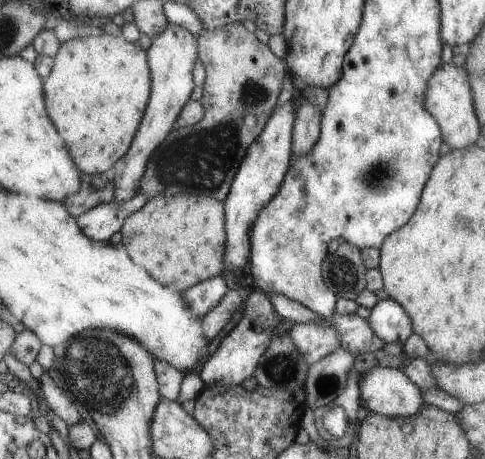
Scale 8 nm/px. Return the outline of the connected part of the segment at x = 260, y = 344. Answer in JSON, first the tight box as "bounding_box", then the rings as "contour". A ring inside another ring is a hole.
{"bounding_box":[198,287,275,388],"contour":[[[253,287],[249,291],[250,294],[243,303],[245,308],[241,319],[221,339],[216,351],[205,360],[199,371],[198,376],[205,386],[221,384],[226,388],[227,386],[240,384],[243,379],[252,375],[252,371],[256,369],[257,362],[260,361],[261,355],[264,354],[263,351],[267,350],[270,345],[269,339],[271,339],[271,333],[275,329],[273,307],[267,301],[267,294],[263,293],[262,289]],[[265,311],[267,311],[267,315],[261,315]]]}

